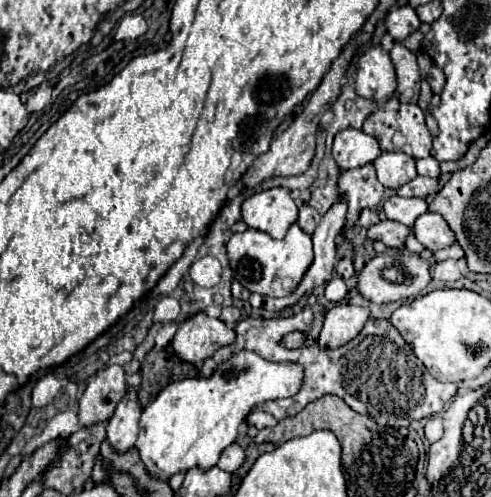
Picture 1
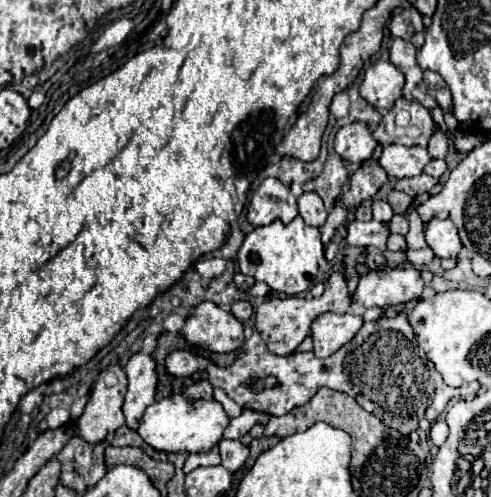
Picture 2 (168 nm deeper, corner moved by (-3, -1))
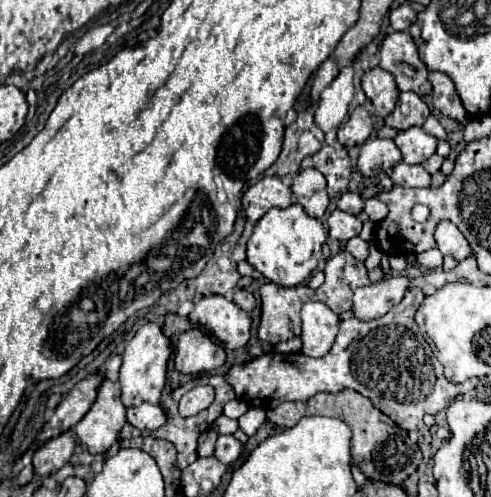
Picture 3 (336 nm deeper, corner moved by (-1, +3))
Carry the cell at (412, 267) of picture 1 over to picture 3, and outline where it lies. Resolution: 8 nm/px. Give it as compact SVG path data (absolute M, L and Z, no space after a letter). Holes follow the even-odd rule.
M405 275L385 277L379 283L359 287L353 295L353 315L361 321L383 317L393 305L397 305L403 299L407 289L409 279Z

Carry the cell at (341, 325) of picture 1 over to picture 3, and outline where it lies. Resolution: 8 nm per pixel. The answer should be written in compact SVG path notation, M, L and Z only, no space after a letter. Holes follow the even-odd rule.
M305 303L301 309L301 353L323 357L331 351L339 331L339 317L325 303Z

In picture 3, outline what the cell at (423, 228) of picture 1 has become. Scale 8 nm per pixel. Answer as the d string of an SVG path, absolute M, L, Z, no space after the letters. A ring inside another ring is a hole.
M441 221L437 225L435 239L437 239L437 247L443 255L451 255L457 261L471 255L471 247L469 247L467 239L463 237L463 233L451 221Z

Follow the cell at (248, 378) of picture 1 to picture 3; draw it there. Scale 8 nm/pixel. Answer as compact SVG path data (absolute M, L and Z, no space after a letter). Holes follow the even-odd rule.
M141 403L127 409L127 421L137 429L155 431L157 427L161 427L161 423L165 423L165 419L167 419L167 411L161 409L161 405Z

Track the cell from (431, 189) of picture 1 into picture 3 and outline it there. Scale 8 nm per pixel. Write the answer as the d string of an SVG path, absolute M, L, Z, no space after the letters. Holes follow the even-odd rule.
M401 161L393 167L391 181L401 187L429 187L431 175L421 165L409 165Z

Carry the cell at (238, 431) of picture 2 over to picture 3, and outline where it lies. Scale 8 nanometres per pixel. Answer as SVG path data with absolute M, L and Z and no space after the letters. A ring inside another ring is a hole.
M221 415L221 417L217 417L217 419L215 419L213 429L215 429L219 435L225 435L225 433L235 433L235 431L239 429L239 425L237 425L237 421L235 421L235 419L229 419L229 417Z

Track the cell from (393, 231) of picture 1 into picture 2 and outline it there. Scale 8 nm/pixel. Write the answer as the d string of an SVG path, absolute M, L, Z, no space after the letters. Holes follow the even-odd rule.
M353 221L347 227L347 243L349 245L357 245L357 247L377 247L383 252L386 250L387 239L389 239L391 231L387 223L379 223L379 221Z

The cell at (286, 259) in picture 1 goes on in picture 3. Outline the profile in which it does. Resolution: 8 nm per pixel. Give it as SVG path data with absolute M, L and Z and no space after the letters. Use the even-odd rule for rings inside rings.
M293 203L287 209L273 207L255 223L253 235L247 243L247 261L269 281L283 287L295 287L315 271L325 239L327 233L323 223L307 215L303 205Z

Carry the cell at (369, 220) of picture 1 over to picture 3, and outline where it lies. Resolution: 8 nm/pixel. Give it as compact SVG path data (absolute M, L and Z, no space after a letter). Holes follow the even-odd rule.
M343 193L341 199L337 201L337 209L347 211L351 215L357 215L363 211L363 199L357 193Z

